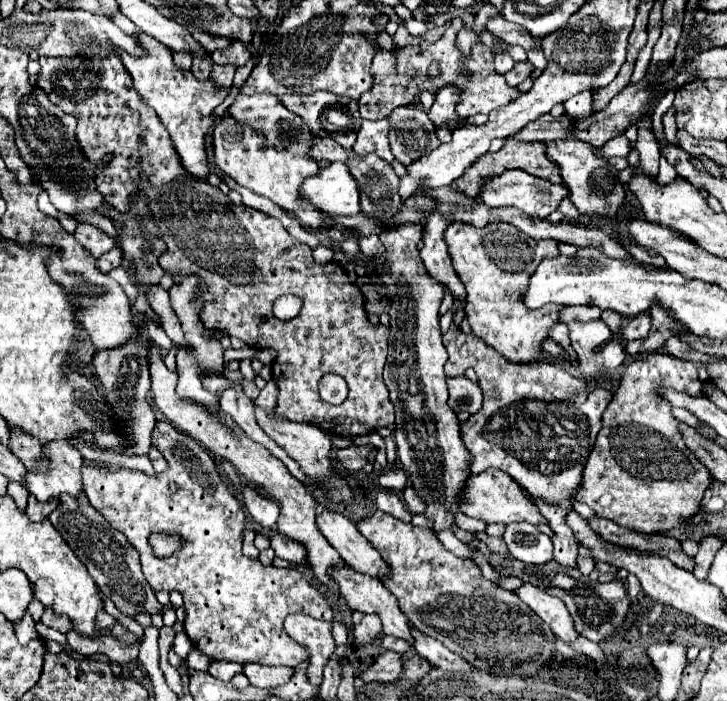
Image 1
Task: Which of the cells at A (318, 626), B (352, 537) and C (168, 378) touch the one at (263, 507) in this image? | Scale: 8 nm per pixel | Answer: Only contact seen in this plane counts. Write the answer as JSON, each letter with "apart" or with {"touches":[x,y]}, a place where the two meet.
{"A":"apart","B":"apart","C":{"touches":[271,499]}}

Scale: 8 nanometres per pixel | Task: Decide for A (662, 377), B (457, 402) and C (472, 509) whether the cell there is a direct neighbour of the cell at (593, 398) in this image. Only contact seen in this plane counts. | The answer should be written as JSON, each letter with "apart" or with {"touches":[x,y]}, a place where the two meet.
{"A":{"touches":[593,446]},"B":{"touches":[482,398]},"C":{"touches":[507,475]}}

